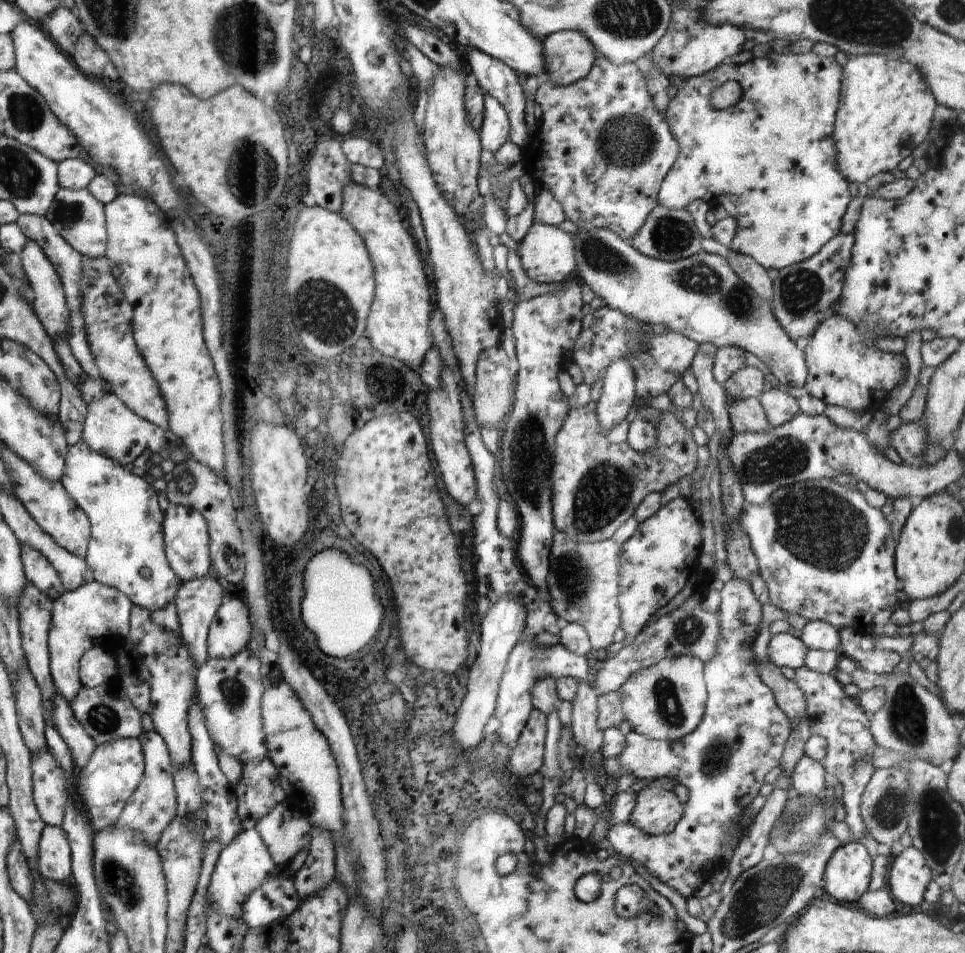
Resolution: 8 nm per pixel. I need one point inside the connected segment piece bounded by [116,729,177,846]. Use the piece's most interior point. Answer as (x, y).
(152, 807)

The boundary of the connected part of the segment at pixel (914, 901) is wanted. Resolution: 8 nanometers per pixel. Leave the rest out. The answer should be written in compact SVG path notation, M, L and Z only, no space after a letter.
M912 845L900 852L890 865L887 884L892 896L906 906L923 904L924 891L931 881L931 870L922 853Z

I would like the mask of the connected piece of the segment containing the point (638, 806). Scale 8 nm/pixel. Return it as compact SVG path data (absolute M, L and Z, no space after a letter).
M648 786L636 795L629 821L649 835L670 834L682 818L685 808L674 791Z

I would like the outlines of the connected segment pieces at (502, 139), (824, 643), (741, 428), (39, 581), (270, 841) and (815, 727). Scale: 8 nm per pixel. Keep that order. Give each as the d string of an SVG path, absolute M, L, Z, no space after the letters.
M483 93L483 121L478 130L481 148L495 153L509 139L507 110L489 94Z
M824 620L808 621L799 638L808 649L840 652L839 632Z
M759 398L731 400L727 406L731 420L731 433L761 433L770 430L770 422Z
M22 545L21 560L24 562L25 576L38 590L46 593L52 600L58 598L66 590L54 567L30 545Z
M290 800L279 802L272 812L264 815L255 825L255 829L260 833L264 844L268 846L272 860L281 865L292 861L300 850L308 849L311 843L311 832L313 826L308 822L307 815L303 815Z
M804 666L795 670L793 681L804 693L808 703L807 718L812 735L821 735L827 742L827 753L823 767L842 783L842 804L845 810L845 822L850 829L851 838L847 840L858 843L866 834L867 828L861 817L860 803L865 786L868 784L875 768L868 762L868 756L877 744L872 738L870 721L855 698L846 696L844 686L837 681L834 674L811 671Z

